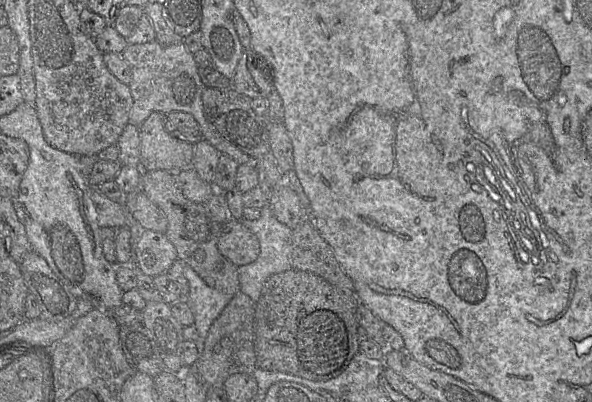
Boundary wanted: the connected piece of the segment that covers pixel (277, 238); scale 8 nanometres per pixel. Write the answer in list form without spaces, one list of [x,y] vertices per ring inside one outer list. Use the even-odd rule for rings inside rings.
[[[270,204],[261,208],[261,215],[257,220],[242,218],[241,223],[247,227],[259,240],[260,253],[257,259],[247,265],[237,267],[240,282],[240,291],[248,295],[254,302],[257,301],[265,281],[273,274],[284,272],[291,266],[292,232],[289,227],[279,222],[275,217]]]

